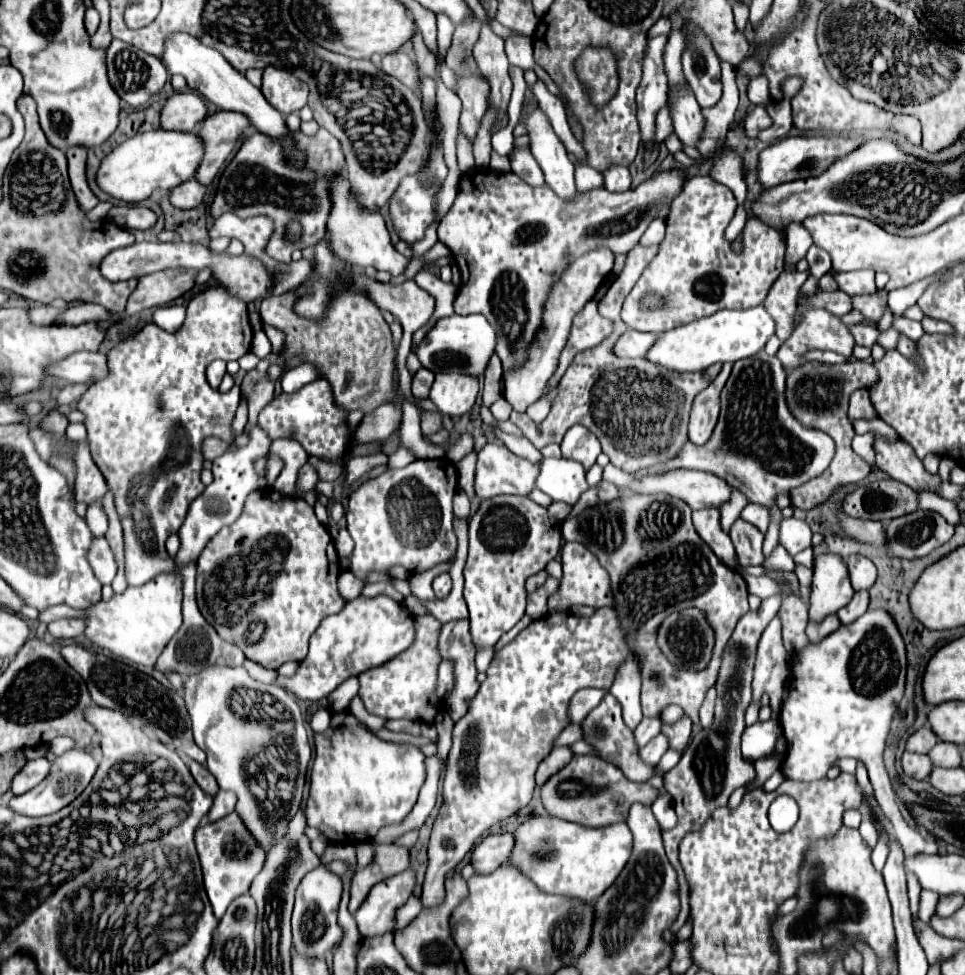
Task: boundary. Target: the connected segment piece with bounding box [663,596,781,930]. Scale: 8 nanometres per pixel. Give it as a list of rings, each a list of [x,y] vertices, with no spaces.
[[[779,596],[767,598],[767,600],[763,600],[763,604],[757,612],[749,612],[739,620],[733,636],[729,638],[729,642],[723,650],[721,668],[719,668],[719,676],[717,676],[717,684],[715,684],[717,702],[715,702],[713,724],[709,728],[699,730],[699,734],[693,736],[693,740],[689,742],[687,750],[683,752],[679,764],[663,776],[665,778],[665,790],[673,796],[675,812],[679,816],[679,824],[673,830],[663,832],[667,858],[679,874],[681,914],[679,914],[677,922],[673,924],[673,930],[679,930],[687,922],[687,914],[689,914],[689,886],[687,886],[687,878],[685,878],[683,868],[681,868],[679,858],[677,858],[679,856],[679,842],[683,840],[683,834],[701,830],[703,822],[707,822],[707,818],[711,816],[711,810],[725,806],[733,790],[747,786],[755,778],[755,768],[751,762],[743,760],[739,746],[741,746],[741,734],[745,730],[745,710],[751,702],[751,680],[753,680],[757,644],[759,644],[759,638],[761,638],[765,626],[779,612],[779,606],[781,606]]]

